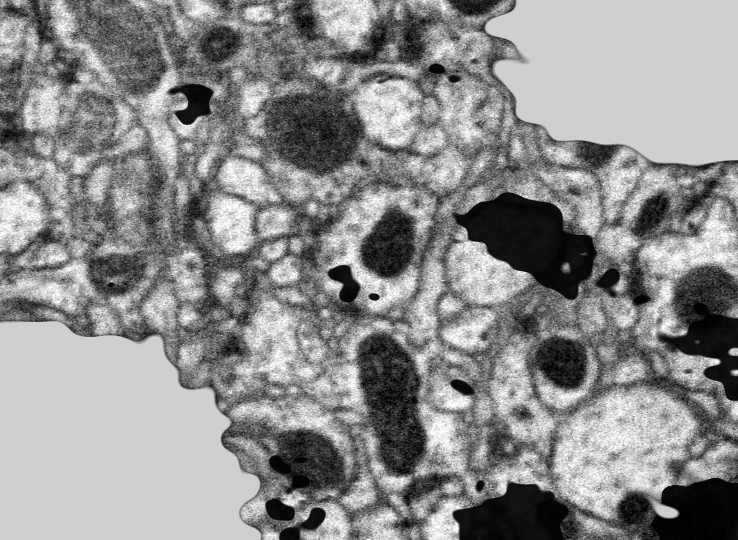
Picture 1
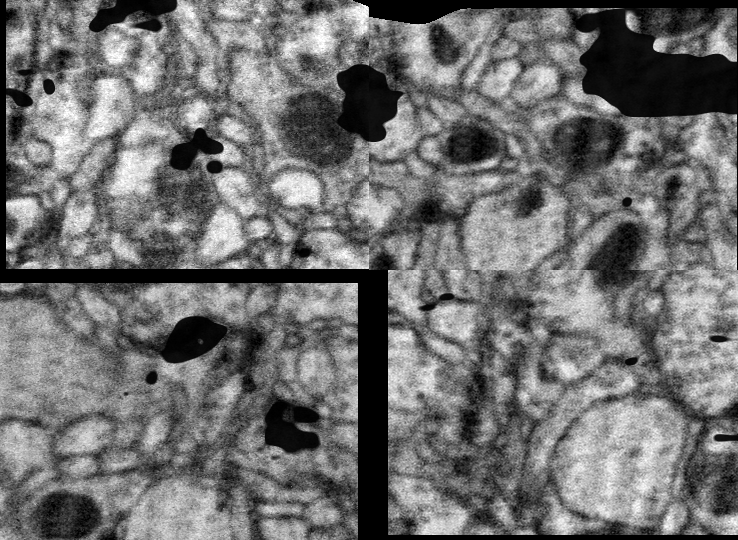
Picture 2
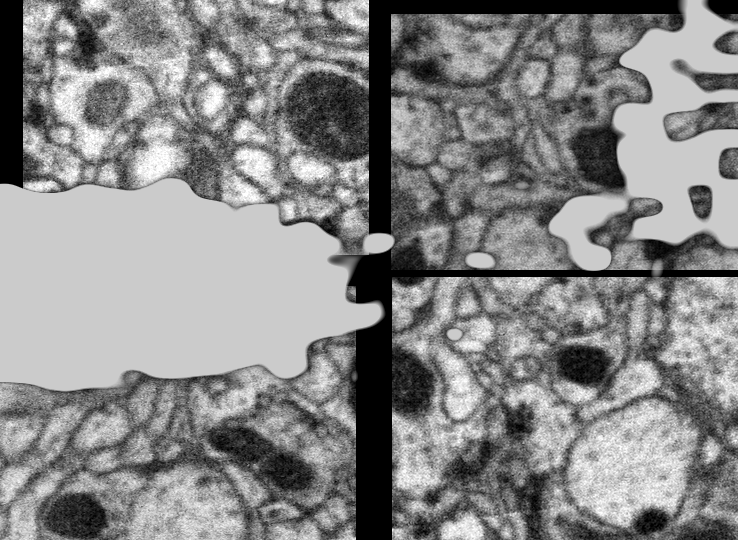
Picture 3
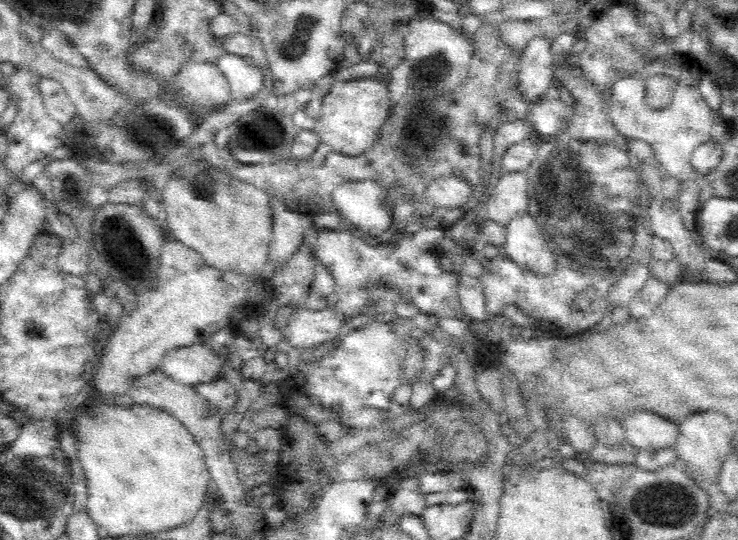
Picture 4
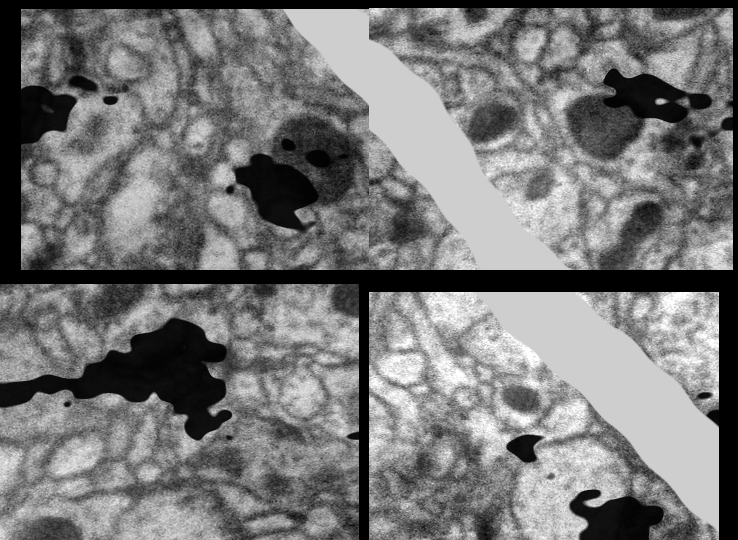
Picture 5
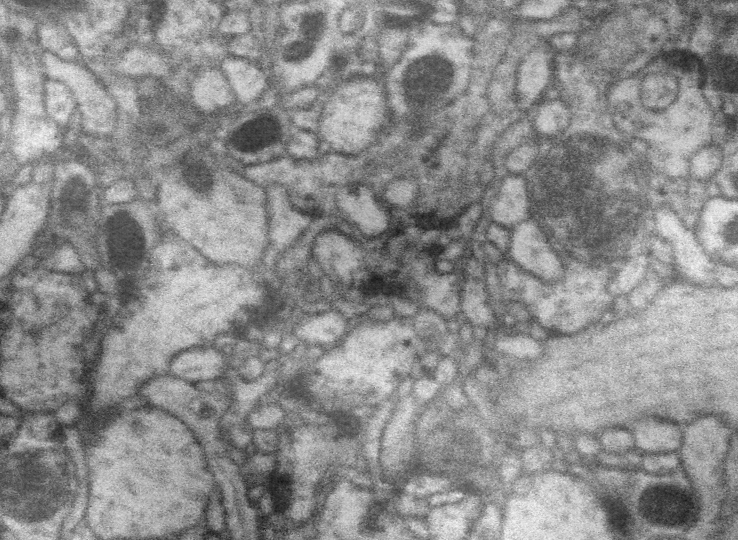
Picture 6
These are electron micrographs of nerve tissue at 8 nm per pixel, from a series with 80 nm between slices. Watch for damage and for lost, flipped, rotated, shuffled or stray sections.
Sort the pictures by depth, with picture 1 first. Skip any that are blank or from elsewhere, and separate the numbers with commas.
1, 3, 5, 2, 4, 6

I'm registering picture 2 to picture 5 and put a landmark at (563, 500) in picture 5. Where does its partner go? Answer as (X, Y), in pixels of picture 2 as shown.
(614, 459)

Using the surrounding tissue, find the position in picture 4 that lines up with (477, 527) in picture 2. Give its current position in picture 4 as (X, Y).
(278, 532)

